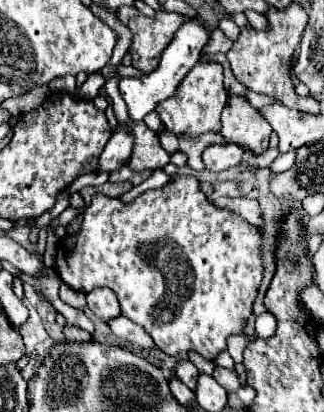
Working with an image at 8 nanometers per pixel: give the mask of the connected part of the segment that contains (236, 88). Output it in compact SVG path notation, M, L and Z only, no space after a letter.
M229 65L224 66L224 87L228 93L236 95L244 95L248 91L247 87L234 77Z

